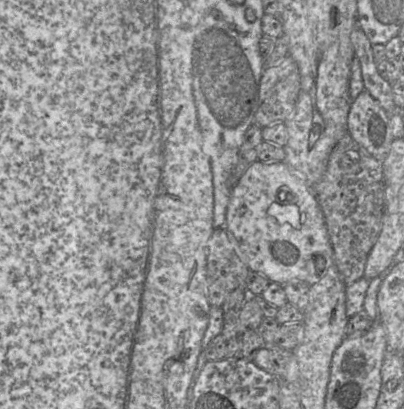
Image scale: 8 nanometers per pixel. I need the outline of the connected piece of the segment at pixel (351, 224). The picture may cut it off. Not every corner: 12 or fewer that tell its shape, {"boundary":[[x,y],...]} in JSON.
{"boundary":[[346,133],[311,185],[346,285],[382,229],[382,162]]}

